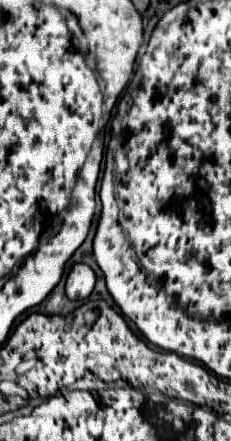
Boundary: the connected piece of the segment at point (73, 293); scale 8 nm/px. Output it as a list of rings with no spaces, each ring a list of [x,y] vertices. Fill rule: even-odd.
[[[74,263],[66,277],[66,295],[74,299],[86,299],[96,283],[94,271],[86,263]]]

